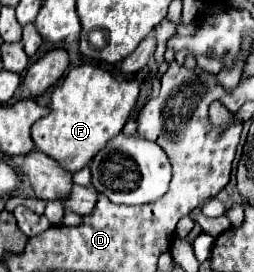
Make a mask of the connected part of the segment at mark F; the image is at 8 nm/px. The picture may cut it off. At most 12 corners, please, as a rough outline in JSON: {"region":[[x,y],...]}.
{"region":[[80,65],[32,127],[38,151],[76,173],[118,135],[138,81]]}

